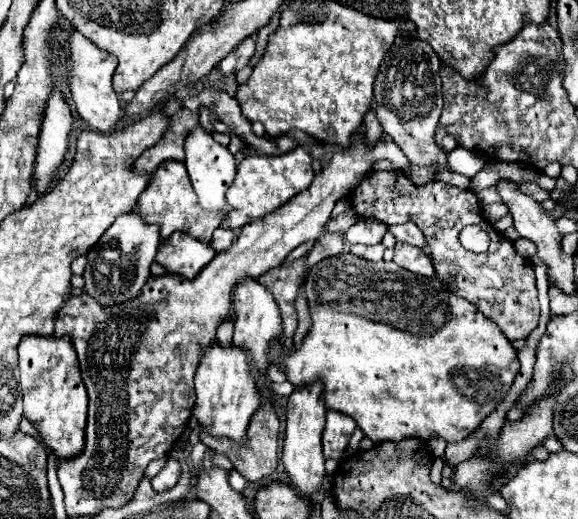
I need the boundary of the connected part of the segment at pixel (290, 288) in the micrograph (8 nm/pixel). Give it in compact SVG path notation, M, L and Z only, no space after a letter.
M305 257L295 259L289 265L279 265L275 269L269 269L267 273L263 273L257 281L267 287L279 309L281 309L281 317L283 317L283 333L285 333L285 343L293 345L293 333L297 329L297 313L293 307L293 301L297 297L297 289L299 289L299 281L303 279L305 273Z

